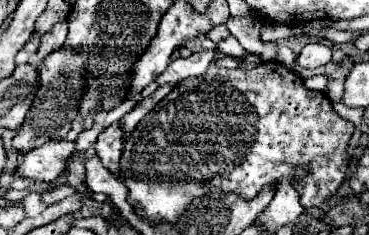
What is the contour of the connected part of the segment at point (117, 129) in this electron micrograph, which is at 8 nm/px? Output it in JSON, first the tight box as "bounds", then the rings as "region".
{"bounds":[94,122,124,176],"region":[[[114,122],[112,126],[108,126],[104,132],[98,134],[98,140],[94,144],[98,158],[104,162],[104,166],[116,176],[122,176],[120,170],[120,156],[122,156],[122,142],[124,142],[124,134],[122,134],[122,124]]]}

